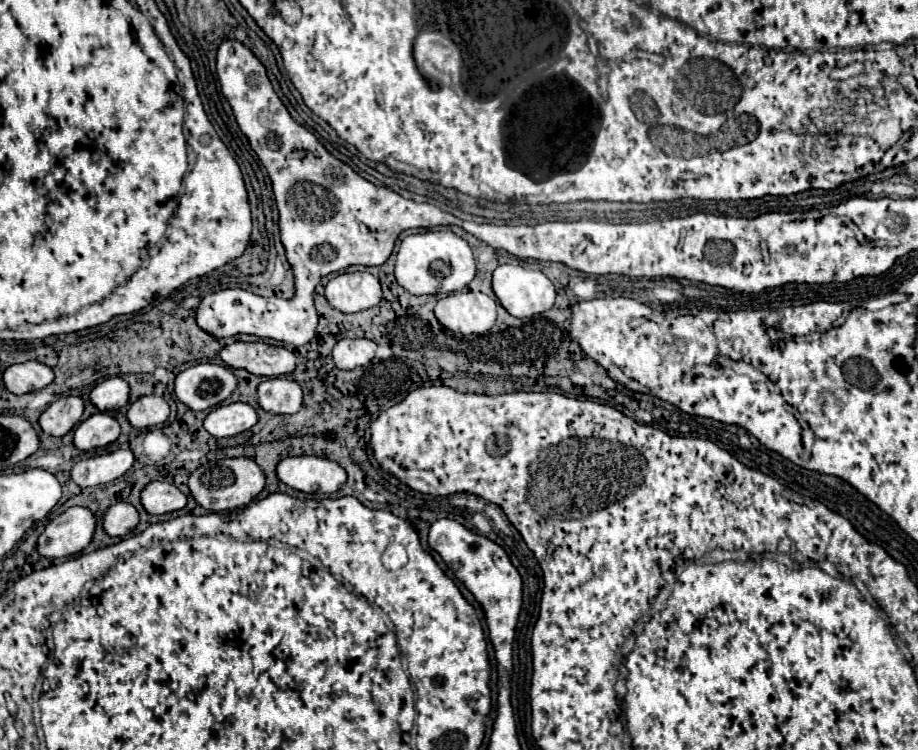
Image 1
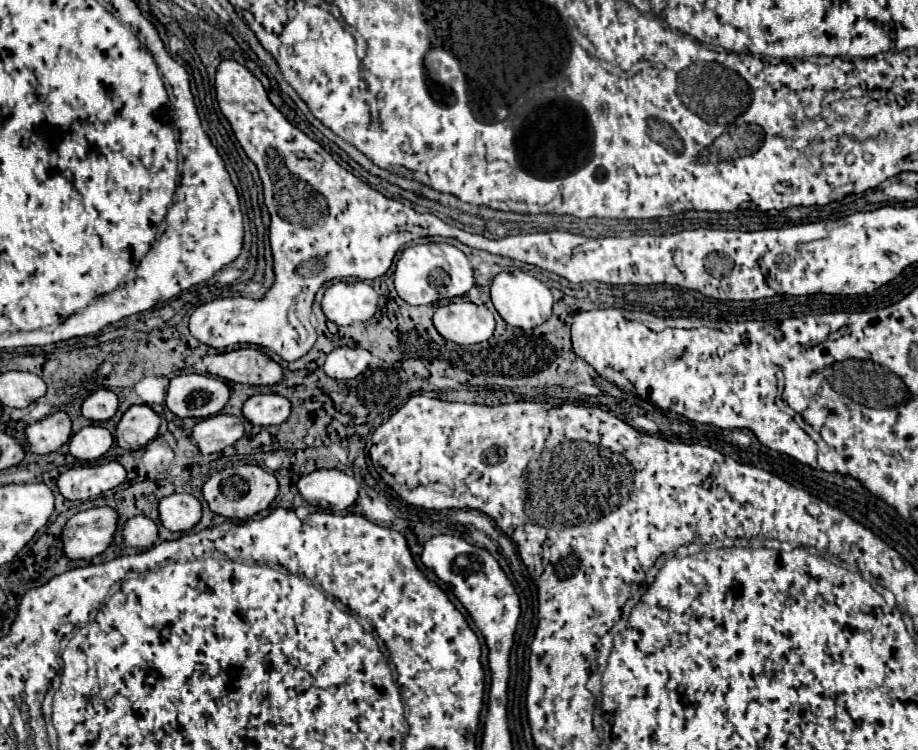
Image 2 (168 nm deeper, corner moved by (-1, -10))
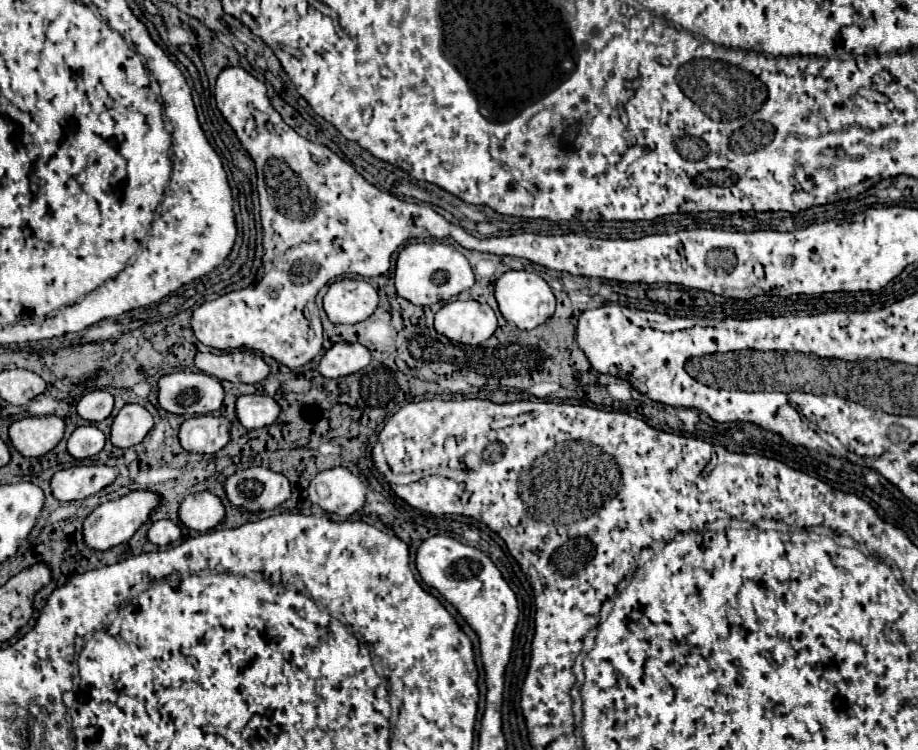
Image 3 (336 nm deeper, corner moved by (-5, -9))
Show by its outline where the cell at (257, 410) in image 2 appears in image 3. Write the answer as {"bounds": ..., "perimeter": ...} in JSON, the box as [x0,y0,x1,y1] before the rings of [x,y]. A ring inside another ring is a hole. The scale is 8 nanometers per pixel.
{"bounds":[237,394,281,430],"perimeter":[[[267,394],[237,398],[237,418],[247,430],[269,426],[279,418],[279,414],[281,414],[281,406]]]}

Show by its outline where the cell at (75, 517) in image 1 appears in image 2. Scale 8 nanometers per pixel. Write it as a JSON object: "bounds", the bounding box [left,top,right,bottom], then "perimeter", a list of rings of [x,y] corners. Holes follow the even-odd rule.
{"bounds":[61,505,117,559],"perimeter":[[[107,505],[73,515],[61,535],[65,555],[71,559],[91,559],[101,555],[113,543],[117,523],[117,511]]]}

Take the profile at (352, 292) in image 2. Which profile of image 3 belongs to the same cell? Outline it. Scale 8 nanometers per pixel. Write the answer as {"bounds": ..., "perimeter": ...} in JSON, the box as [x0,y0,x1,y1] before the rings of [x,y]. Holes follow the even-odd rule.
{"bounds":[323,278,377,324],"perimeter":[[[343,278],[329,286],[323,304],[333,324],[357,324],[375,312],[377,290],[365,280]]]}

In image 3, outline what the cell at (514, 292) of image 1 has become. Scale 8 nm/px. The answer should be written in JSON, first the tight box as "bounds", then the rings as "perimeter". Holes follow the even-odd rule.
{"bounds":[495,270,555,330],"perimeter":[[[511,270],[511,272],[505,272],[495,282],[495,298],[497,298],[499,310],[505,316],[505,320],[521,330],[533,330],[533,328],[541,326],[555,312],[555,296],[553,296],[551,288],[534,271],[515,272],[515,270]]]}

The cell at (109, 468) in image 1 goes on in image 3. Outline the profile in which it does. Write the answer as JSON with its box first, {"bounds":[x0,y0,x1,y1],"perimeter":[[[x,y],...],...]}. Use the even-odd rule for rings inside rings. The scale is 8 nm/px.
{"bounds":[51,466,117,502],"perimeter":[[[73,466],[53,474],[51,492],[61,502],[83,500],[97,494],[117,478],[111,466]]]}

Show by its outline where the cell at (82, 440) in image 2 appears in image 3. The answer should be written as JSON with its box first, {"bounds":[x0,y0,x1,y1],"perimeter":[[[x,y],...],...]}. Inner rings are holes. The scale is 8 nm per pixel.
{"bounds":[67,426,105,458],"perimeter":[[[79,426],[67,440],[67,450],[73,458],[91,458],[103,450],[105,440],[105,434],[97,426]]]}

